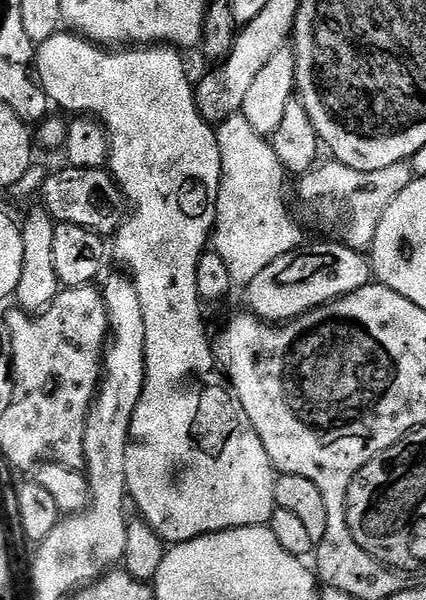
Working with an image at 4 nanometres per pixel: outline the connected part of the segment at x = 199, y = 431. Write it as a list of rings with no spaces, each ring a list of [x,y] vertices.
[[[57,30],[53,36],[43,40],[34,52],[34,75],[49,101],[55,107],[57,104],[58,107],[72,112],[68,114],[83,114],[85,117],[95,118],[102,125],[108,137],[106,168],[116,181],[116,185],[121,188],[127,207],[130,209],[130,214],[125,215],[110,244],[111,255],[112,252],[116,255],[117,262],[125,268],[121,269],[127,273],[132,285],[138,290],[138,302],[142,302],[142,322],[146,322],[146,378],[142,398],[134,410],[128,435],[126,482],[131,503],[136,503],[136,508],[140,511],[137,512],[139,519],[149,524],[159,534],[160,539],[169,545],[185,544],[188,540],[207,536],[209,532],[224,532],[228,528],[254,528],[267,525],[271,521],[272,513],[277,509],[274,502],[274,482],[278,475],[266,454],[266,446],[262,446],[262,438],[258,438],[250,418],[246,418],[246,410],[242,410],[242,402],[232,391],[227,376],[217,370],[214,344],[210,336],[208,340],[208,332],[204,329],[204,312],[200,309],[202,307],[200,259],[203,258],[214,236],[216,203],[222,178],[222,154],[218,150],[216,128],[202,118],[196,105],[193,81],[188,81],[188,72],[184,69],[184,60],[180,56],[183,55],[171,46],[124,46],[119,50],[109,50],[68,30]]]

